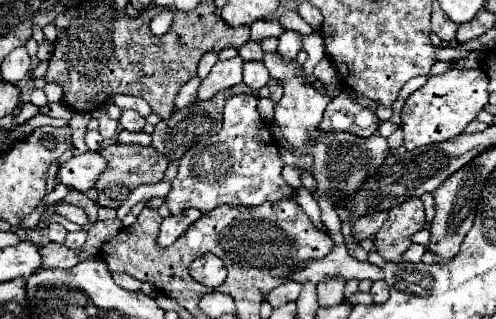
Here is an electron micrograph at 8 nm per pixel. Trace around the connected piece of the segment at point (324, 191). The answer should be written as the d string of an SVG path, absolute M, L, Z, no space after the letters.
M266 53L264 61L266 69L270 71L270 77L280 79L284 83L284 97L276 103L274 111L274 123L280 125L284 139L290 143L292 153L296 157L302 155L312 155L314 163L310 167L312 177L316 179L316 191L312 193L314 199L328 197L334 207L346 209L346 201L354 197L354 193L364 185L370 173L376 173L378 167L384 163L388 157L388 141L382 135L372 135L372 137L358 137L354 133L326 133L320 135L318 125L322 121L324 109L330 103L330 97L312 89L306 83L304 75L298 75L298 63L284 65L278 53Z

